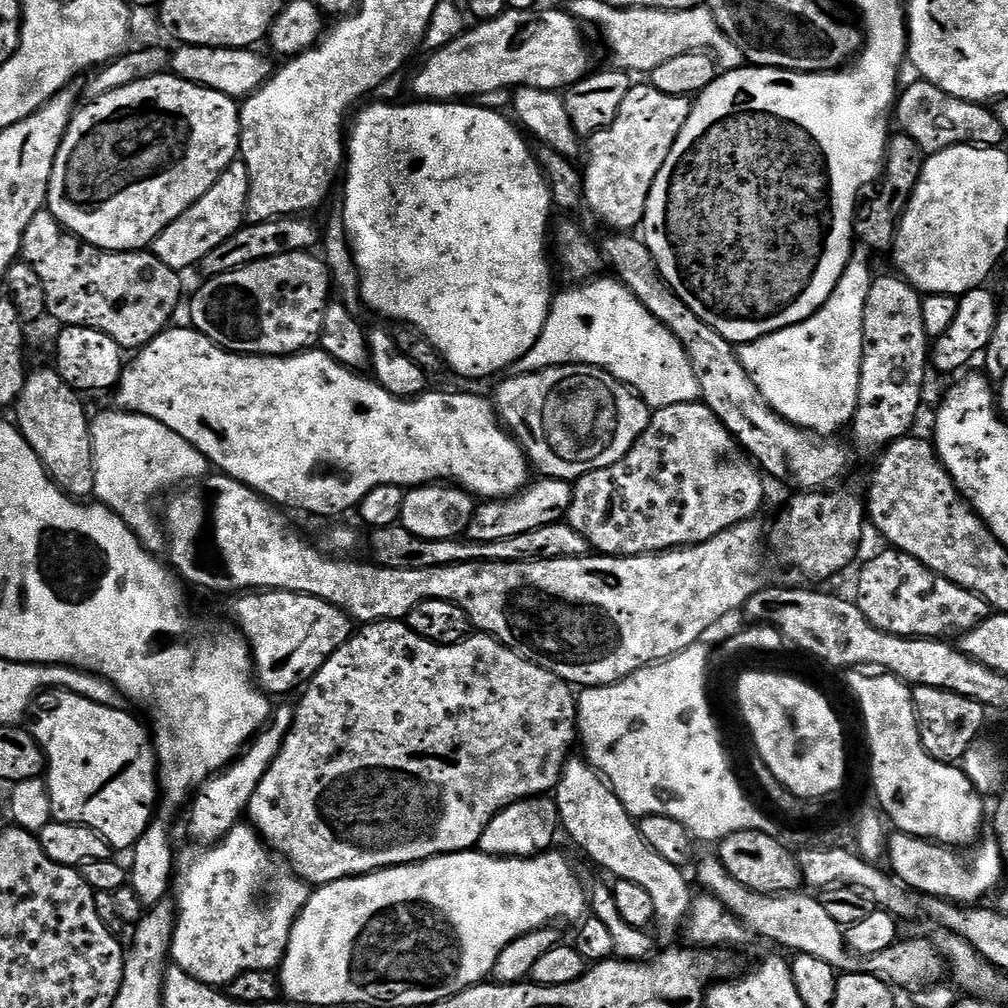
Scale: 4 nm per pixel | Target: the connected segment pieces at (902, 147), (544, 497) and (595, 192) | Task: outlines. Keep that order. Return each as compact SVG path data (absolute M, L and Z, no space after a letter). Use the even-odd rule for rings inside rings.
M897 131L888 137L888 149L884 155L884 170L875 189L876 196L872 196L868 201L865 199L859 205L854 221L854 236L860 240L865 249L873 253L887 253L893 242L896 241L896 232L900 228L900 219L904 217L906 206L912 197L914 186L924 169L926 154L906 133Z
M545 476L533 479L523 492L517 492L515 496L477 503L470 518L467 539L474 542L502 542L502 538L515 538L517 534L527 534L529 530L561 523L570 510L572 485L573 481Z
M650 82L633 83L631 90L626 94L614 122L609 128L598 130L594 135L587 137L586 156L588 161L582 164L584 192L582 200L585 205L592 207L592 212L604 224L609 224L612 230L620 234L628 234L639 229L644 222L646 202L650 198L650 190L654 186L654 178L658 170L666 162L682 126L686 126L686 118L690 118L692 100L687 96L662 94L662 90L654 90Z

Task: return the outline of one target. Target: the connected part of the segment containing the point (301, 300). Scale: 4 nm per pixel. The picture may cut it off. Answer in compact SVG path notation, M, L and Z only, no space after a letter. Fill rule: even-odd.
M278 254L278 258L259 260L233 272L209 276L203 282L192 300L191 327L228 352L241 352L244 356L295 356L319 345L322 318L330 303L328 267L319 255Z

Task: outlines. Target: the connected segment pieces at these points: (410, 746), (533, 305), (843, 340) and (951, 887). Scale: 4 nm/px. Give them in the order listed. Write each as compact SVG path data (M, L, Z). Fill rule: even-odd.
M378 620L374 624L364 624L361 629L361 632L359 629L338 650L334 650L334 654L330 654L330 658L324 663L322 670L318 670L314 679L308 681L303 689L303 692L305 692L304 697L300 700L300 705L295 705L292 729L289 730L288 737L284 739L284 745L278 754L278 758L274 758L274 762L266 770L262 782L258 782L258 790L254 790L246 813L252 827L260 833L260 839L276 853L277 857L283 858L288 867L310 886L333 884L339 880L348 880L352 876L366 876L370 872L379 872L381 868L397 868L403 864L417 864L435 856L445 856L446 854L475 849L482 838L482 830L486 830L486 826L490 826L492 819L504 808L517 804L519 800L527 800L533 796L551 793L555 789L557 782L560 781L564 763L570 759L571 752L568 751L571 750L572 743L575 745L578 740L578 696L573 685L566 683L562 678L558 678L558 674L522 658L514 650L507 648L501 640L495 640L493 636L483 634L469 634L466 639L459 640L457 644L435 644L418 634L414 634L414 630L410 630L407 623L399 620Z
M411 102L411 103L412 103L412 104L372 104L372 105L370 105L370 106L369 106L369 108L364 108L364 107L361 107L361 108L360 108L360 109L359 109L359 111L357 111L357 112L356 112L356 113L355 113L355 116L356 116L356 114L357 114L357 116L356 116L356 121L354 121L354 120L355 120L355 116L354 116L354 119L353 119L353 120L352 120L352 121L351 121L351 124L350 124L350 135L349 135L349 136L348 136L348 137L347 137L347 140L346 140L346 175L345 175L345 176L344 176L344 177L343 177L343 180L344 180L344 179L345 179L345 180L344 180L344 209L342 209L342 215L343 215L343 217L344 217L344 228L345 228L345 230L346 230L346 231L347 231L347 232L348 232L348 241L349 241L349 242L351 242L351 244L352 244L352 253L354 253L354 255L356 255L356 269L357 269L357 270L359 270L359 272L360 272L360 298L361 298L361 301L363 301L363 303L364 303L364 304L365 304L365 305L367 305L367 307L368 307L368 304L369 304L369 306L370 306L370 307L372 307L372 308L373 308L373 310L374 310L374 311L376 311L376 312L381 312L381 314L382 314L382 315L384 315L384 316L389 316L389 318L390 318L390 319L392 319L392 320L400 320L400 321L396 321L396 322L399 322L399 323L400 323L400 324L401 324L401 325L404 325L404 326L407 326L407 327L409 327L409 328L416 328L416 329L418 329L418 330L419 330L419 332L420 332L420 333L422 333L422 335L424 335L424 337L425 337L425 338L427 338L427 340L429 340L429 342L430 342L430 343L431 343L431 344L432 344L432 345L433 345L433 346L435 346L435 348L436 348L436 349L438 349L438 350L439 350L439 352L440 352L440 356L441 356L441 358L443 358L443 359L444 359L444 363L445 363L445 365L447 365L447 367L448 367L448 368L449 368L449 369L450 369L450 368L451 368L451 367L452 367L452 368L453 368L453 370L454 370L454 371L456 371L456 372L457 372L457 374L458 374L458 375L460 375L460 376L465 376L465 378L466 378L466 379L468 379L468 380L484 380L484 379L486 379L486 378L487 378L487 376L496 376L496 375L497 375L497 376L496 376L496 377L499 377L499 376L500 376L500 375L501 375L501 373L500 373L500 374L499 374L499 372L500 372L500 371L502 371L502 370L503 370L503 368L508 368L508 369L511 369L511 368L512 368L512 367L513 367L513 366L514 366L514 365L516 365L516 364L517 364L517 362L519 362L519 360L520 360L520 359L522 359L522 358L523 358L523 357L524 357L524 356L525 356L525 354L526 354L526 353L527 353L527 352L529 352L529 350L531 350L531 349L532 349L532 347L533 347L533 346L534 346L534 342L538 342L538 338L539 338L539 337L540 337L540 335L541 335L541 334L542 334L542 326L546 326L546 318L547 318L547 317L548 317L548 312L549 312L549 311L550 311L550 310L551 310L551 309L552 309L552 301L553 301L553 299L554 299L554 291L553 291L553 292L552 292L552 272L553 272L553 276L554 276L554 268L553 268L553 265L552 265L552 268L551 268L551 266L550 266L550 265L548 265L548 252L549 252L549 256L550 256L550 228L549 228L549 232L548 232L548 219L550 219L550 218L551 218L551 216L552 216L552 212L553 212L553 213L554 213L554 201L553 201L553 199L552 199L552 187L551 187L551 186L549 186L549 184L548 184L548 177L547 177L547 176L545 176L545 174L544 174L544 170L543 170L543 168L541 168L541 167L540 167L540 161L539 161L539 159L538 159L538 156L537 156L537 153L536 153L536 152L535 152L535 151L533 151L533 152L531 152L531 150L530 150L530 149L528 149L528 144L527 144L527 142L526 142L526 141L524 141L524 136L525 136L525 133L524 133L524 132L523 132L523 131L521 131L521 129L520 129L520 128L519 128L519 127L517 127L517 125L516 125L516 124L515 124L515 123L513 123L513 121L512 121L512 120L511 120L511 119L509 119L509 120L510 120L510 121L508 121L508 120L507 120L507 118L506 118L506 117L504 117L504 116L503 116L503 114L502 114L502 113L500 113L500 112L495 112L495 110L494 110L494 109L492 109L492 108L475 108L475 106L474 106L474 105L472 105L472 104L475 104L475 103L472 103L472 102Z
M864 250L853 251L842 278L838 278L838 286L834 286L834 294L830 294L827 302L810 318L794 326L786 326L769 336L758 338L753 344L739 345L738 348L742 366L750 374L764 401L783 420L797 424L805 432L820 438L832 438L839 428L847 429L856 413L864 353L864 311L874 279L874 271L872 272L871 266L867 264L867 255L869 256L869 253Z
M893 831L886 840L886 864L892 867L891 875L905 889L924 896L937 896L961 906L972 906L987 892L995 893L1001 887L1006 864L998 850L995 839L988 838L971 849L972 864L960 857L957 849L937 844L931 840L921 840L905 832Z

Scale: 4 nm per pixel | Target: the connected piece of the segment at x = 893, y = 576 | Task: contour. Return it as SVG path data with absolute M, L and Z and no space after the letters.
M887 551L866 561L856 580L854 603L875 628L886 634L939 640L969 632L988 619L988 603L978 594L934 574L918 558L905 552Z

